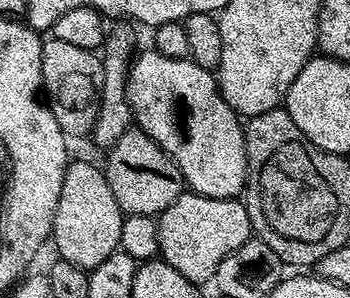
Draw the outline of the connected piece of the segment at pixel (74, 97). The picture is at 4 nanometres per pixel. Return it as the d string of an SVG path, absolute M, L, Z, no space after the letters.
M51 37L45 38L43 45L40 82L48 108L54 113L65 137L91 136L92 126L100 108L100 90L104 76L100 64L101 56L96 51L78 49L78 45L69 45L66 41Z

